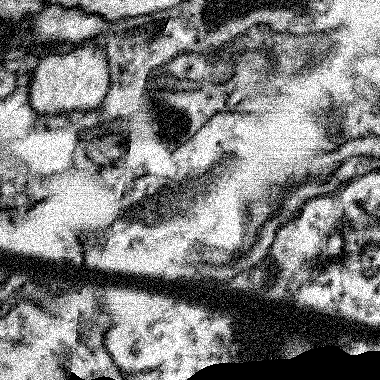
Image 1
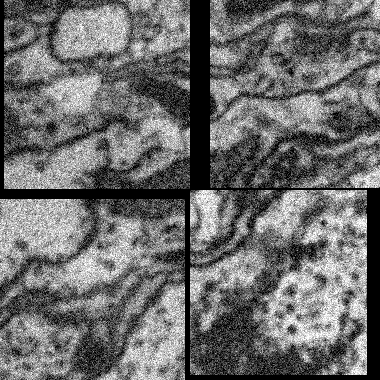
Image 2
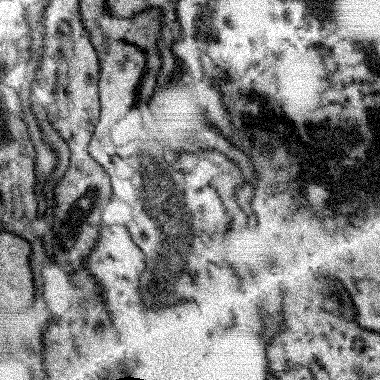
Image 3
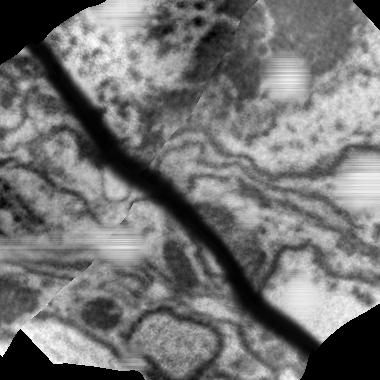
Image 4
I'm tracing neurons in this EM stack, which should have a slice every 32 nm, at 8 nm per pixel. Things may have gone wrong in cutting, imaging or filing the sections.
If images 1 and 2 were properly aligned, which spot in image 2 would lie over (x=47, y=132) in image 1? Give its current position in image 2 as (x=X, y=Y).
(x=72, y=77)

